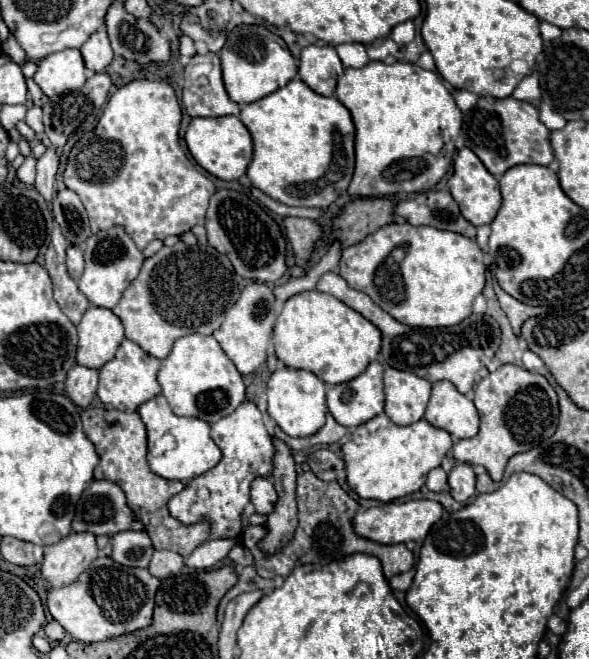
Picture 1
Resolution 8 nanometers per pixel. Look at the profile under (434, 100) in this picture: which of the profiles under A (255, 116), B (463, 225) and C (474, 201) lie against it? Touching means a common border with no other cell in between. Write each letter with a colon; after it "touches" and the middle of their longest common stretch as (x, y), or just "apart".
A: touches (354, 138)
B: touches (418, 192)
C: touches (452, 160)

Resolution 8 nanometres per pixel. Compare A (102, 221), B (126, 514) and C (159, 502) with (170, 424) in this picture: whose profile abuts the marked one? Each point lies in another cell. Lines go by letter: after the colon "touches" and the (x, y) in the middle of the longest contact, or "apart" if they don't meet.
A: apart
B: apart
C: touches (147, 452)

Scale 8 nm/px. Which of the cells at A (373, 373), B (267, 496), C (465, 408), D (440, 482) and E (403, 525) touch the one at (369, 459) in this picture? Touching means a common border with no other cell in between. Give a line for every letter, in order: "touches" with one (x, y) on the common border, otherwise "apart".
A: touches (367, 420)
B: apart
C: touches (437, 426)
D: touches (430, 471)
E: touches (391, 500)

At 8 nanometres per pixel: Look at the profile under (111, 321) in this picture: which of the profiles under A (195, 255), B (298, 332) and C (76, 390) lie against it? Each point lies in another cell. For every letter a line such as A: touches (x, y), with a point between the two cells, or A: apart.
A: touches (121, 322)
B: apart
C: touches (87, 366)

